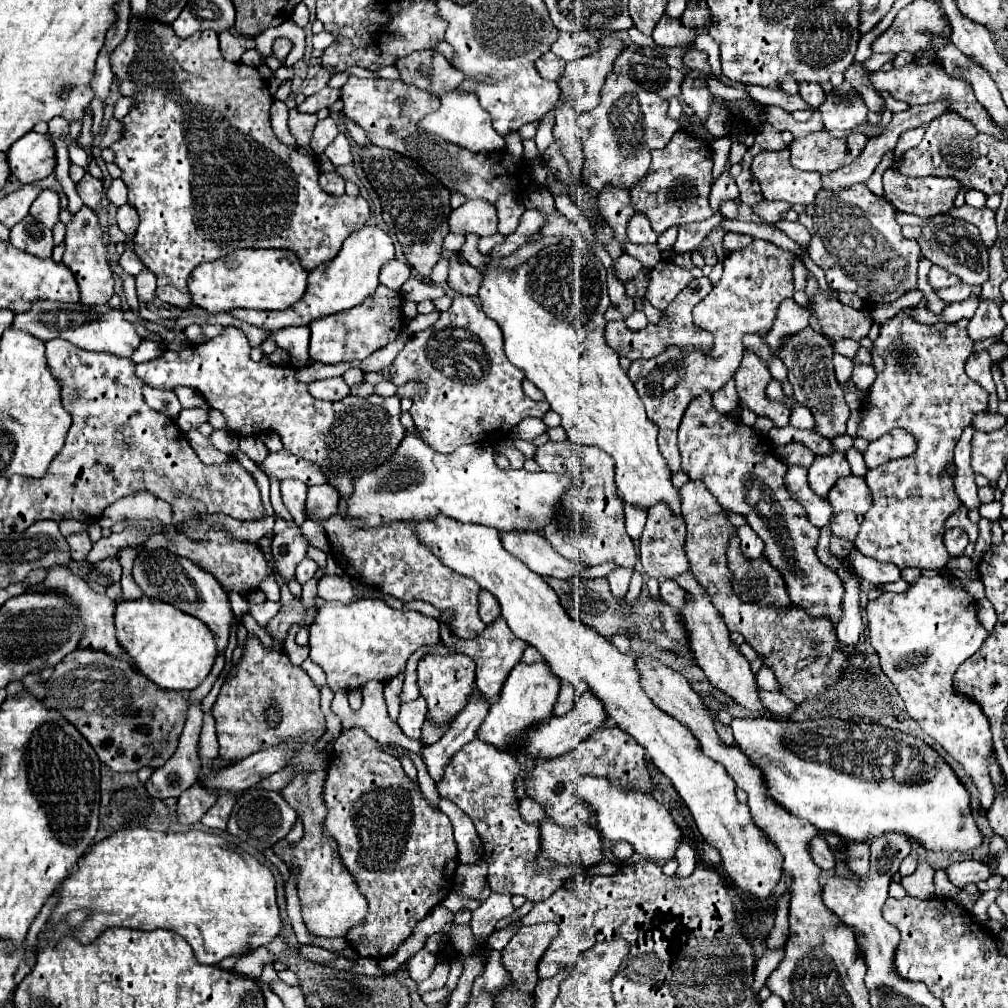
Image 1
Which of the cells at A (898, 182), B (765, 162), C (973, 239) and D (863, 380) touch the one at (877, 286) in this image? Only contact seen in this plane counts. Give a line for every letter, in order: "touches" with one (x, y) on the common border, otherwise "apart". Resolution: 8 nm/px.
A: touches (889, 203)
B: touches (813, 199)
C: touches (919, 246)
D: apart

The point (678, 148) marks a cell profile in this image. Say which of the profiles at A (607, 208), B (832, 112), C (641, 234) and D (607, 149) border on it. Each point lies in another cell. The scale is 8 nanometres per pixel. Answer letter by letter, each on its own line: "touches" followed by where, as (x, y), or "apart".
A: touches (630, 202)
B: apart
C: touches (648, 221)
D: touches (651, 159)

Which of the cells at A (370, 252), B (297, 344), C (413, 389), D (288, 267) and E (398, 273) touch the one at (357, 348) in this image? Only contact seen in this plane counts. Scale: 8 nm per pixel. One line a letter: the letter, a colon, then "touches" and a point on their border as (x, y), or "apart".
A: touches (345, 309)
B: touches (309, 341)
C: apart
D: apart
E: touches (389, 287)

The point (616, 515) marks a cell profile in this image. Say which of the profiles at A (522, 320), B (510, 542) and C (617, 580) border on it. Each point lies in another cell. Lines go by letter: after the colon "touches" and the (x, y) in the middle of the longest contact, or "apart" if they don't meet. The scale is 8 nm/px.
A: touches (611, 460)
B: touches (561, 553)
C: touches (626, 567)

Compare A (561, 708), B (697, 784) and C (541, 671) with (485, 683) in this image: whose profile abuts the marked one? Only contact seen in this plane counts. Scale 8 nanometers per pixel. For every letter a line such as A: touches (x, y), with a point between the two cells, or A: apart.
A: apart
B: touches (513, 631)
C: touches (503, 683)

